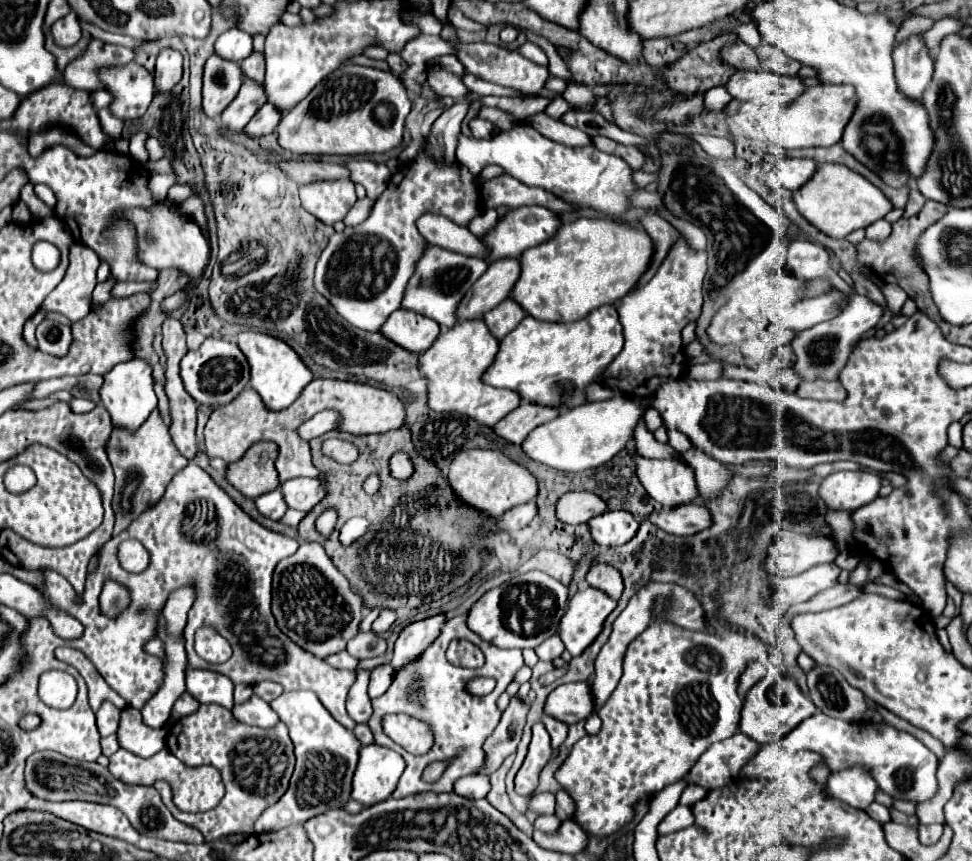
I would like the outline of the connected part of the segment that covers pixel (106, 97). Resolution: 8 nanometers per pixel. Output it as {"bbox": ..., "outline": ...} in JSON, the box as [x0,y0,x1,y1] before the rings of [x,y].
{"bbox":[93,90,113,108],"outline":[[[97,90],[93,94],[93,106],[95,108],[109,108],[111,102],[113,102],[113,96],[109,92],[105,92],[105,90]]]}

